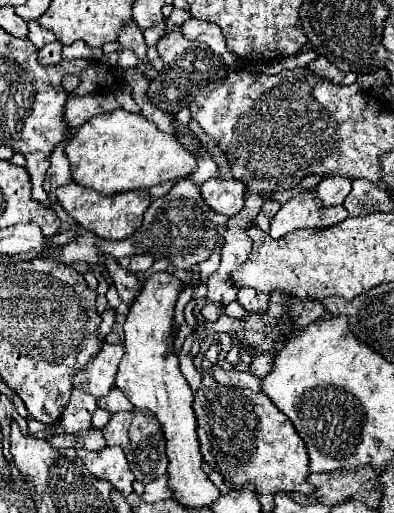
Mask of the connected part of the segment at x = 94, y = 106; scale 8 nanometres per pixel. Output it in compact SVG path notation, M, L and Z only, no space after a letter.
M94 92L88 96L68 96L64 106L64 120L70 128L78 128L84 122L88 122L92 116L102 112L112 112L118 108L118 102L114 96L108 96L104 92Z

